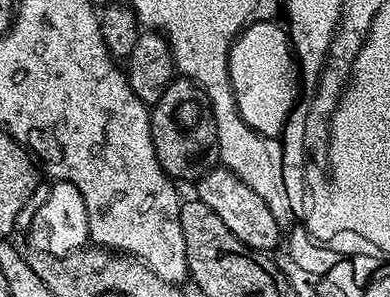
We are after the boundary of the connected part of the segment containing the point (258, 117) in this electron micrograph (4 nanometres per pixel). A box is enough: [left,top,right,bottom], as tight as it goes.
[229,20,299,137]

